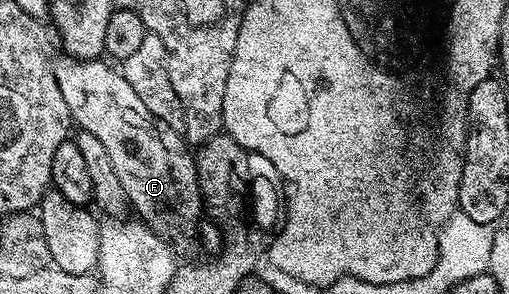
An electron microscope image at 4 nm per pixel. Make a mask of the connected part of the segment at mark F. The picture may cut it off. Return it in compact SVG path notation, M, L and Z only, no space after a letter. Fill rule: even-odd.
M62 55L54 59L55 82L59 82L59 90L63 94L63 102L67 102L69 119L80 131L95 134L99 142L103 142L107 155L111 157L111 166L115 170L115 178L119 178L119 186L123 186L125 198L130 209L133 208L141 223L168 240L174 246L193 244L197 238L197 228L203 219L201 191L197 181L197 162L190 145L178 129L167 122L155 118L147 106L135 94L131 82L127 82L124 71L113 68L112 63L104 59L75 60L71 56Z

